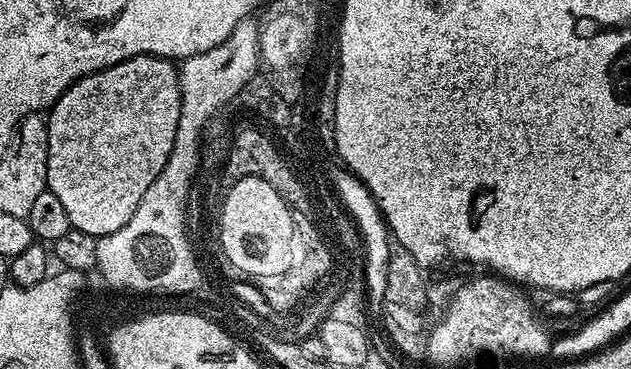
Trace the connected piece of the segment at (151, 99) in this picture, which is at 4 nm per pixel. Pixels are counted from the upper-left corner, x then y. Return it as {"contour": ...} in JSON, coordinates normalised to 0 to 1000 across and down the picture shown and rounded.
{"contour":[[[247,149],[206,154],[187,176],[174,176],[168,187],[162,187],[155,198],[143,198],[117,230],[111,230],[111,241],[105,241],[105,252],[98,252],[98,263],[92,263],[92,274],[73,312],[76,325],[74,515],[82,518],[86,534],[92,534],[92,545],[98,545],[98,558],[105,566],[105,588],[111,588],[119,623],[154,642],[173,637],[193,621],[193,610],[200,610],[200,599],[206,599],[206,588],[212,588],[212,566],[219,566],[219,545],[225,545],[225,534],[231,534],[231,512],[238,512],[238,501],[244,501],[244,480],[250,480],[250,469],[257,469],[257,458],[269,425],[269,404],[276,404],[276,360],[282,360],[282,317],[287,306],[288,252],[285,249],[285,198],[281,173],[269,160],[254,160]]]}

